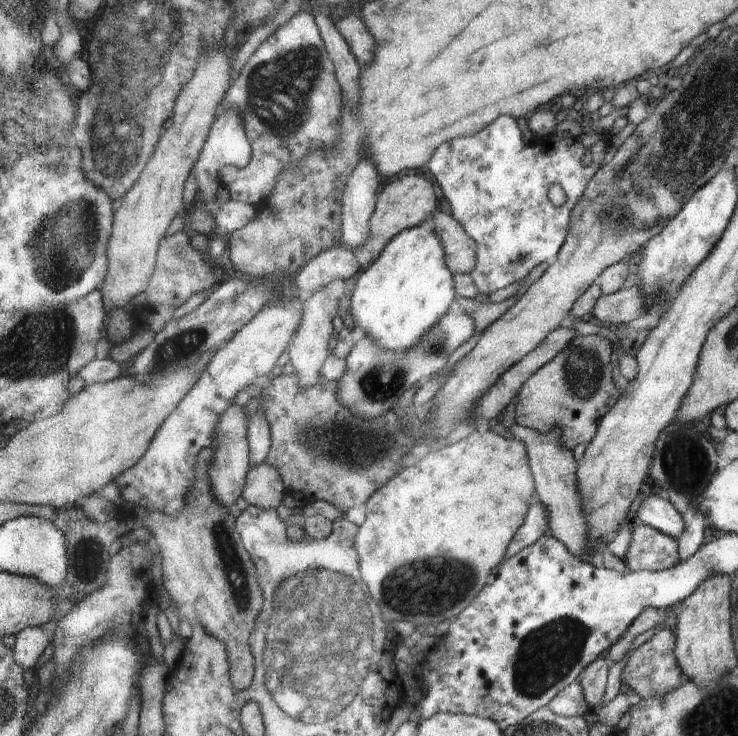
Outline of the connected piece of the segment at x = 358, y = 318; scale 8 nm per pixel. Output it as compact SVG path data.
M432 221L407 228L399 232L376 261L356 280L352 290L351 313L356 326L360 326L383 349L392 351L407 351L423 339L427 332L442 320L448 312L448 306L454 300L454 283L452 272L448 268L443 242L436 234Z

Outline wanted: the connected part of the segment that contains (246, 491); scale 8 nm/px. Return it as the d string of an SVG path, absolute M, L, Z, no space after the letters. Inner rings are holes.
M267 462L247 470L241 496L249 505L274 509L282 505L286 494L280 473Z

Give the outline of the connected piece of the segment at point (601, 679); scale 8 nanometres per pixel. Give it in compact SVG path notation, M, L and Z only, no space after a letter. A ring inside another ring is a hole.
M600 655L578 678L591 713L606 702L605 688L607 687L610 664L611 662L606 655Z

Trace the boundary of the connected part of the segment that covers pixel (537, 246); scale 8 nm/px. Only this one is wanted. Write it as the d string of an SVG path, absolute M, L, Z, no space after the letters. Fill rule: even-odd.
M500 116L500 120L484 128L484 132L478 132L472 138L450 140L440 152L436 152L436 156L432 156L432 162L426 164L424 170L437 180L447 211L476 241L478 262L469 275L479 292L490 295L514 282L523 281L534 266L559 254L570 230L574 208L599 170L606 150L611 147L611 137L610 132L602 134L601 140L589 150L580 144L579 138L560 138L556 133L526 142L516 120L512 116ZM552 184L560 184L564 189L566 202L562 206L555 206L548 199L548 188Z

